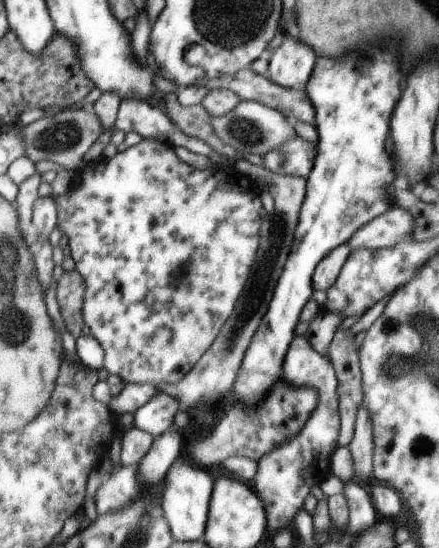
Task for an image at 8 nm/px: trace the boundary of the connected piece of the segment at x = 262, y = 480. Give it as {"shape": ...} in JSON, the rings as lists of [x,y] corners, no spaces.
{"shape":[[[294,336],[289,343],[284,356],[282,377],[288,385],[293,385],[296,389],[313,387],[318,392],[318,399],[303,428],[291,440],[274,448],[256,462],[257,470],[251,483],[257,496],[265,504],[269,532],[275,532],[287,522],[291,522],[293,514],[301,508],[303,498],[310,492],[311,486],[320,485],[325,476],[332,474],[329,461],[337,447],[340,432],[336,373],[331,362],[314,350],[305,336]]]}

